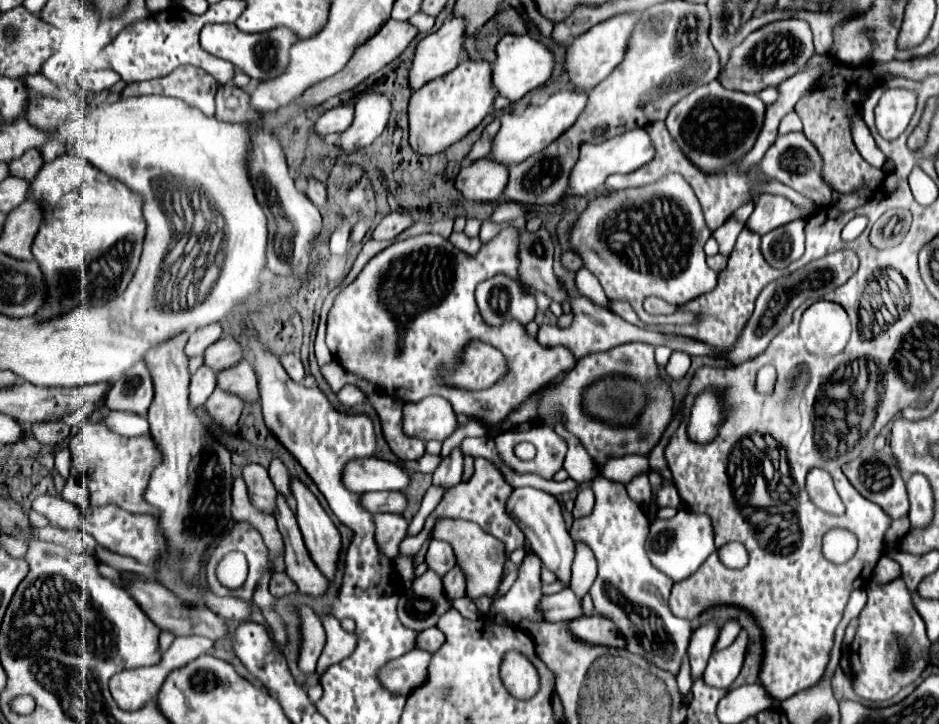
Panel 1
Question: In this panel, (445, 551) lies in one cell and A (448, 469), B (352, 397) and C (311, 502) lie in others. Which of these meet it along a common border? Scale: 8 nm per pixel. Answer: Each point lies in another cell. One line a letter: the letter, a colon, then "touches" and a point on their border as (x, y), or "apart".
A: apart
B: apart
C: apart

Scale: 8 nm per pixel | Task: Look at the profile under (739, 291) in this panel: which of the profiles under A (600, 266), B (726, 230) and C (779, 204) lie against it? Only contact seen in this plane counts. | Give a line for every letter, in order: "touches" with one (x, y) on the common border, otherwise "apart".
A: touches (702, 292)
B: touches (736, 240)
C: touches (752, 230)

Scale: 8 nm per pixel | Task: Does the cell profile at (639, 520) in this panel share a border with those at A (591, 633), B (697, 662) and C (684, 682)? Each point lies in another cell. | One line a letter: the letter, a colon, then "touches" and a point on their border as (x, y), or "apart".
A: touches (615, 626)
B: touches (689, 642)
C: touches (681, 663)

